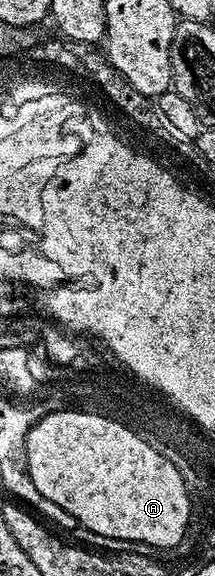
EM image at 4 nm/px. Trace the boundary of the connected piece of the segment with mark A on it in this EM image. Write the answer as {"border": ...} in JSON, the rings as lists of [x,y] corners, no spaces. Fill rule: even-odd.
{"border":[[[64,408],[56,412],[45,411],[43,418],[28,431],[24,459],[34,486],[38,486],[38,494],[42,494],[42,498],[50,498],[54,506],[62,506],[79,527],[94,530],[94,534],[146,542],[160,548],[176,544],[176,540],[180,540],[180,532],[184,532],[188,500],[184,500],[180,476],[176,476],[176,472],[172,472],[172,468],[168,468],[152,448],[144,448],[132,432],[124,432],[124,428],[116,428],[116,424],[100,420],[100,416],[80,416]]]}

